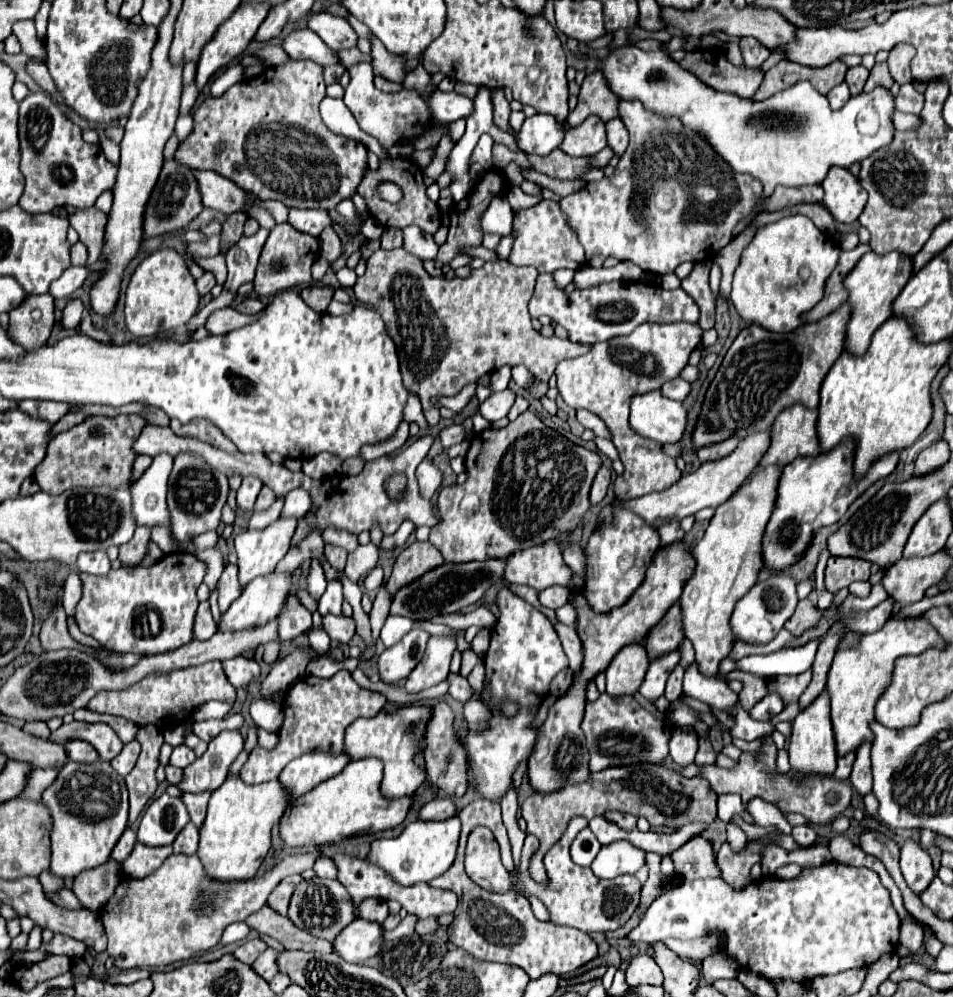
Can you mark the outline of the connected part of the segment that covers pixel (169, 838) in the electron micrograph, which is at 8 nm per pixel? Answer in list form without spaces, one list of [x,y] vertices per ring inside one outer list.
[[[168,794],[154,798],[140,820],[138,842],[146,846],[166,846],[172,844],[176,834],[190,820],[186,806]]]

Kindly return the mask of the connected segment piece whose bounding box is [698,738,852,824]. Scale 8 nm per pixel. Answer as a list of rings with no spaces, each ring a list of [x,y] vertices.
[[[766,738],[764,746],[762,746],[762,756],[754,758],[752,754],[742,754],[740,756],[740,764],[732,770],[720,770],[716,764],[708,764],[708,766],[698,766],[700,768],[700,776],[706,778],[712,786],[712,790],[716,794],[720,792],[736,792],[742,796],[744,806],[750,798],[760,796],[772,804],[776,804],[780,810],[786,812],[800,812],[804,814],[812,824],[826,824],[832,818],[836,818],[838,814],[842,814],[848,806],[850,806],[850,796],[852,796],[852,786],[850,782],[842,782],[836,780],[834,776],[816,776],[812,780],[806,780],[802,784],[788,780],[784,774],[778,778],[768,778],[768,770],[776,770],[774,766],[776,762],[776,746],[772,742],[772,738]]]

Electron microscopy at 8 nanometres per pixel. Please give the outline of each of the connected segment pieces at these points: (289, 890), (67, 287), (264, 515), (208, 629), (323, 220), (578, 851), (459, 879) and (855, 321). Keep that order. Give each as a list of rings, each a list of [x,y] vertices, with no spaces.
[[[294,874],[294,876],[288,876],[286,880],[282,880],[278,884],[278,888],[274,888],[274,892],[268,896],[268,904],[278,910],[282,916],[286,916],[288,912],[288,904],[290,904],[290,898],[294,894],[294,888],[296,884],[302,882],[302,876],[300,874]]]
[[[70,266],[58,280],[54,280],[54,284],[50,286],[50,294],[54,298],[68,298],[84,284],[86,276],[88,276],[88,268]]]
[[[278,498],[266,512],[254,512],[252,518],[250,518],[248,530],[264,530],[268,524],[272,524],[274,520],[278,520],[282,506],[284,506],[284,500]]]
[[[202,602],[200,608],[198,608],[198,612],[196,612],[196,620],[194,620],[194,638],[208,640],[214,632],[216,632],[216,622],[212,618],[210,604]]]
[[[290,208],[290,224],[294,224],[294,228],[298,228],[300,232],[318,236],[326,226],[332,224],[330,214],[322,208],[314,208],[314,210],[302,210],[302,208]]]
[[[584,828],[576,840],[572,842],[572,848],[570,848],[570,854],[572,854],[572,860],[580,866],[590,866],[592,860],[596,858],[600,850],[600,842],[596,840],[596,836],[590,832],[590,828]]]
[[[476,800],[464,806],[458,814],[462,822],[462,834],[458,842],[458,854],[454,864],[438,878],[434,878],[430,884],[438,888],[448,888],[458,894],[458,908],[454,914],[454,922],[448,928],[448,940],[456,944],[458,948],[466,950],[470,956],[478,960],[488,962],[504,962],[520,966],[528,972],[528,976],[536,978],[544,972],[554,972],[559,976],[584,966],[586,962],[594,960],[598,956],[598,944],[582,930],[570,928],[570,926],[556,926],[550,922],[540,922],[530,908],[530,902],[524,896],[518,896],[514,892],[494,894],[478,884],[474,884],[464,868],[466,838],[474,826],[488,826],[492,828],[494,836],[506,836],[506,828],[502,824],[500,816],[500,804],[490,804],[488,800]]]
[[[868,252],[854,266],[854,270],[848,272],[848,276],[844,278],[844,288],[848,290],[846,304],[850,304],[852,312],[846,324],[846,342],[844,342],[846,352],[850,352],[852,356],[862,356],[866,352],[876,328],[892,316],[892,300],[902,292],[910,276],[912,276],[910,258],[902,256],[900,252],[890,252],[886,256],[876,256],[874,252]]]

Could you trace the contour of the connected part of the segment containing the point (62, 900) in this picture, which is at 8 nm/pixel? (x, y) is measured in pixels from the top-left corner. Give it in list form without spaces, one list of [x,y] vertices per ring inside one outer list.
[[[62,888],[60,892],[56,892],[54,896],[52,894],[48,894],[50,896],[50,900],[54,902],[54,904],[58,904],[58,906],[62,906],[62,908],[68,908],[68,910],[82,910],[84,906],[80,904],[80,900],[74,896],[74,892],[72,890],[68,890],[68,888]]]

